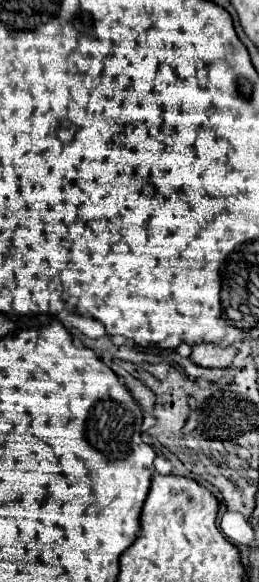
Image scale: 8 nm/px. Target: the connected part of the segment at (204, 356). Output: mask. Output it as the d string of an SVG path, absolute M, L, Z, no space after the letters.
M194 344L190 358L202 368L230 368L236 356L236 348L220 348L216 344Z

